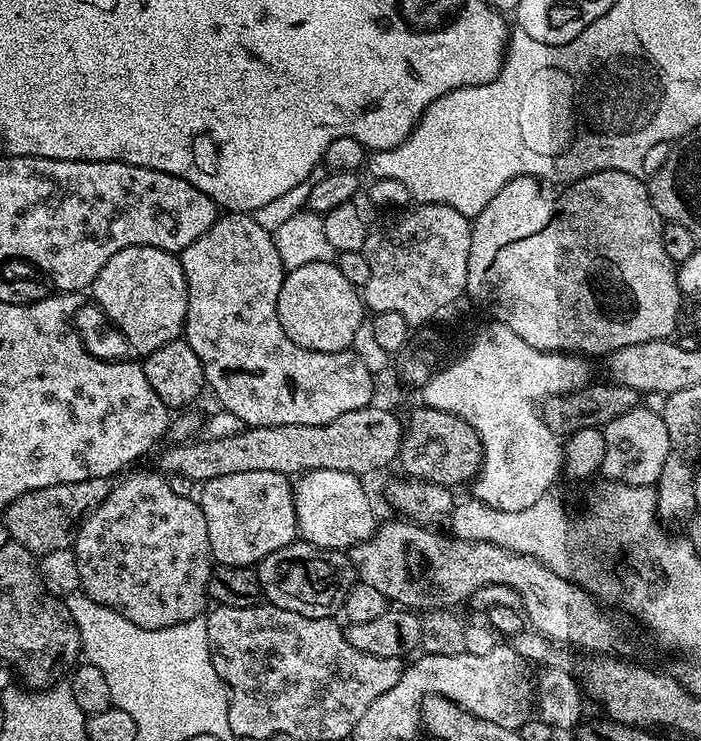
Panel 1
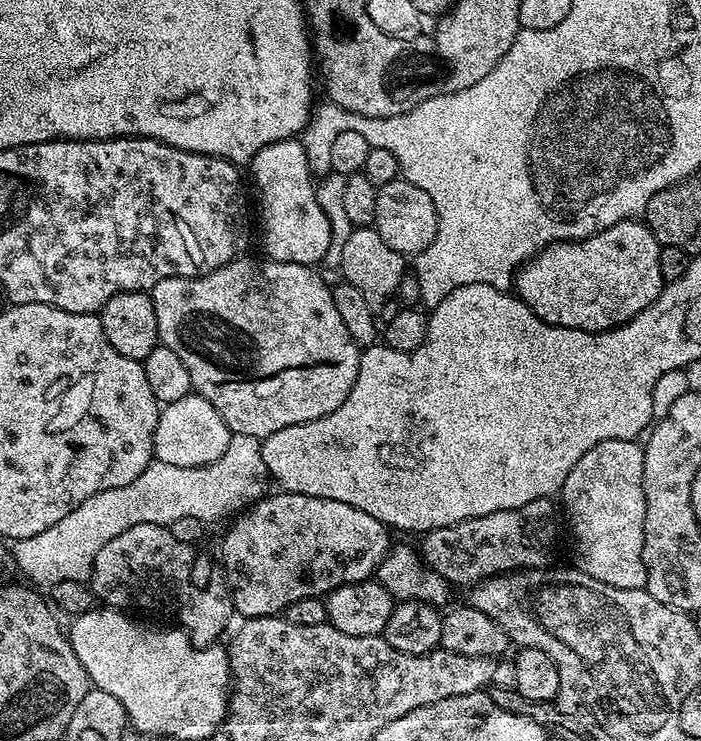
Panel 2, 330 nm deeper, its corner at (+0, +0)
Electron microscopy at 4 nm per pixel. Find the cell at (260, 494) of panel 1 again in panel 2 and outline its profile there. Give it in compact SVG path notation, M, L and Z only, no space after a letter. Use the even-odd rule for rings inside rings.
M283 490L277 491L277 493L277 496L265 494L249 507L252 508L249 512L241 511L239 513L241 516L229 526L228 533L224 536L224 569L222 569L222 575L228 585L235 615L240 618L274 616L283 613L284 608L290 606L290 602L298 602L302 598L310 598L311 596L323 597L343 584L357 584L367 580L375 573L376 567L381 564L390 551L390 543L388 544L389 529L378 518L374 518L346 502L303 496L297 492L285 492Z

